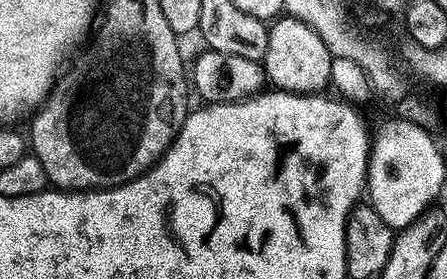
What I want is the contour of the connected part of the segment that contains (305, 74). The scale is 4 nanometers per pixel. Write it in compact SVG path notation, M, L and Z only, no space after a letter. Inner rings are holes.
M280 16L268 26L268 47L262 65L267 81L275 89L294 94L315 94L331 83L331 62L334 55L328 51L322 37L313 26L302 20Z

